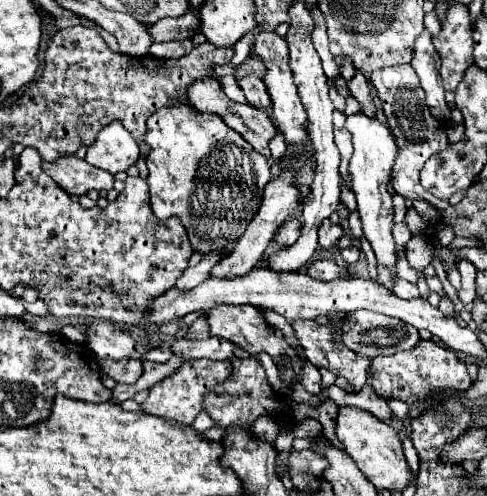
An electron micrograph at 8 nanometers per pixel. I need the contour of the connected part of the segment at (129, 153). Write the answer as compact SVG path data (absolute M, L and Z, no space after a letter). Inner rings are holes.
M113 121L103 127L89 147L85 161L93 167L101 167L109 173L127 171L139 157L139 145L131 137L131 133L123 127L121 121Z

